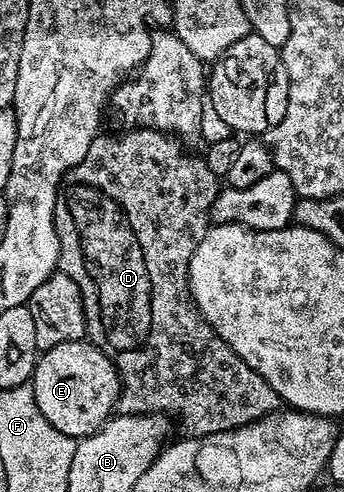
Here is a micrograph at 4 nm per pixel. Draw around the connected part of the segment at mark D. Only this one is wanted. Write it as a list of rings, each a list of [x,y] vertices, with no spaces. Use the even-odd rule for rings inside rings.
[[[128,128],[123,131],[125,134],[107,134],[101,132],[97,134],[96,139],[90,144],[90,152],[74,168],[70,168],[65,174],[62,190],[66,197],[63,199],[64,208],[68,208],[68,214],[72,218],[72,226],[78,236],[78,246],[82,256],[82,268],[84,274],[96,294],[96,302],[92,305],[98,312],[98,322],[104,332],[106,344],[116,350],[116,352],[106,352],[110,361],[112,361],[117,370],[120,371],[120,401],[118,403],[119,413],[122,414],[162,414],[173,416],[177,414],[180,422],[184,425],[183,433],[188,436],[199,436],[201,434],[217,434],[223,430],[232,430],[236,426],[245,426],[251,422],[257,422],[260,418],[265,418],[268,414],[274,414],[281,409],[282,403],[278,392],[266,384],[226,340],[222,340],[214,332],[214,328],[204,317],[200,310],[192,301],[192,293],[188,291],[188,265],[202,240],[208,235],[210,229],[210,215],[212,205],[222,189],[221,179],[210,170],[206,160],[199,154],[191,154],[188,150],[183,150],[181,139],[166,134],[162,130],[142,130],[139,128]]]

